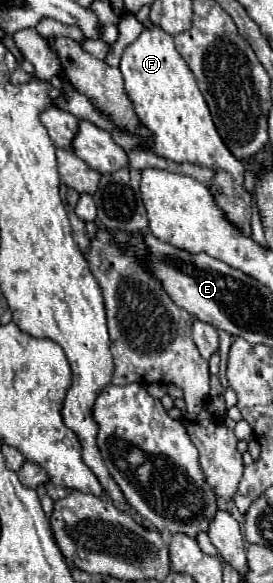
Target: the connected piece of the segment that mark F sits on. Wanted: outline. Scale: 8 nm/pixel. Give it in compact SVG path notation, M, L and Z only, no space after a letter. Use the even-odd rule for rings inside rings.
M159 26L145 28L135 42L131 42L121 56L121 72L125 78L125 90L129 98L133 100L135 112L141 118L143 126L147 126L153 132L153 138L149 142L141 142L141 138L127 136L125 132L119 132L109 124L109 118L105 118L83 94L77 90L69 90L67 98L59 96L57 106L75 114L81 120L89 120L97 124L99 128L105 128L113 134L115 142L125 148L127 152L135 146L143 146L157 156L175 160L175 162L193 162L201 166L211 166L215 170L213 184L209 186L211 194L215 196L221 210L225 210L227 218L237 224L243 234L251 234L251 196L243 188L243 162L237 162L229 150L225 150L225 144L221 142L221 136L215 130L215 124L211 120L211 112L207 108L207 102L197 88L197 78L181 58L181 54L175 50L173 36L161 30Z

